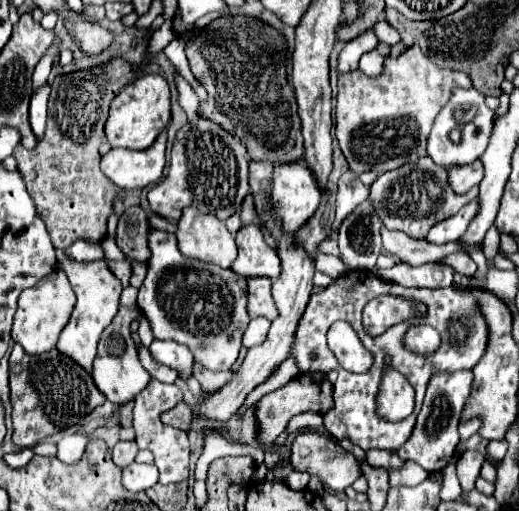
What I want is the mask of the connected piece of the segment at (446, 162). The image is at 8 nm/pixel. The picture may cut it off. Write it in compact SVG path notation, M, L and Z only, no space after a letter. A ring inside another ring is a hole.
M456 89L452 93L452 99L446 103L446 107L440 111L440 115L436 117L436 123L432 127L432 133L428 137L428 155L432 157L432 161L440 167L456 167L456 165L468 165L472 161L476 161L484 149L488 147L488 139L494 127L494 111L490 111L484 103L484 97L476 91L476 89ZM458 129L462 139L460 143L452 143L450 141L450 131Z

